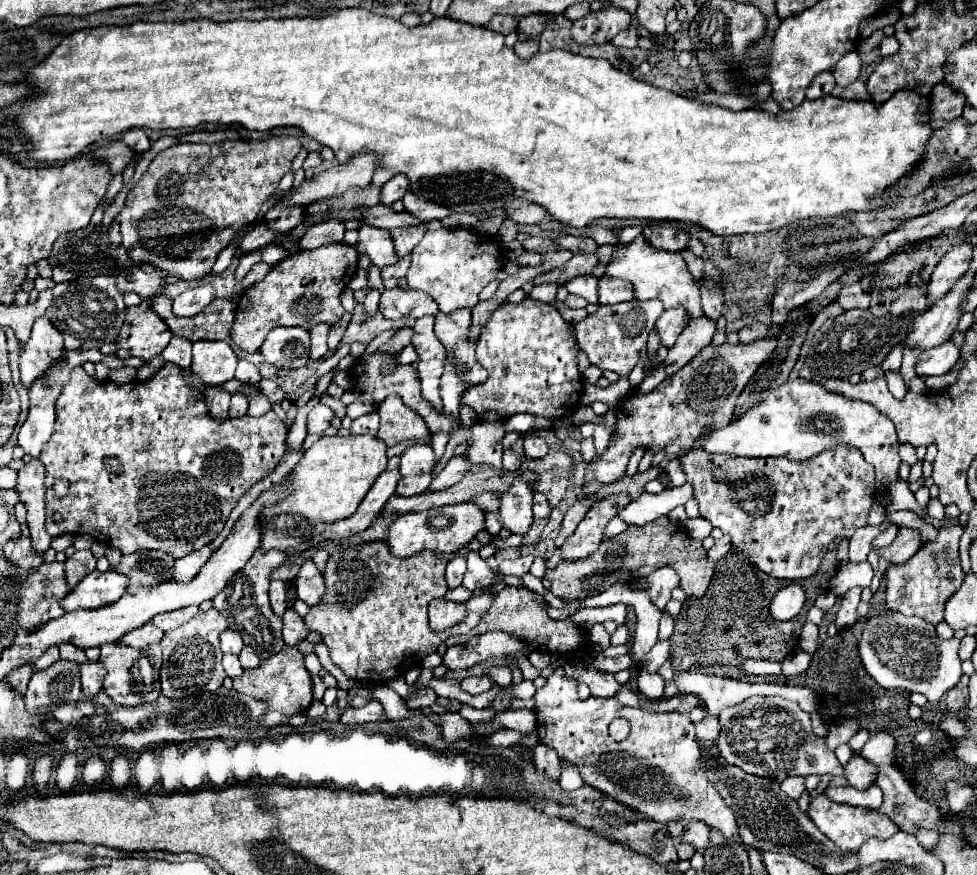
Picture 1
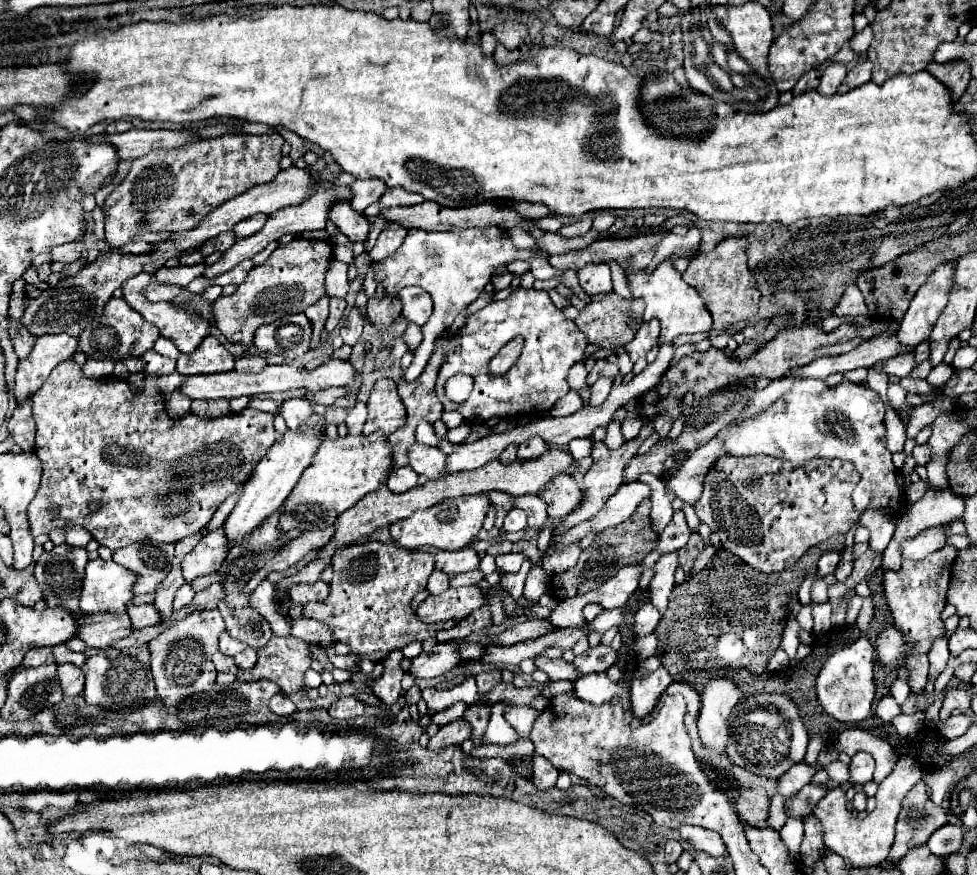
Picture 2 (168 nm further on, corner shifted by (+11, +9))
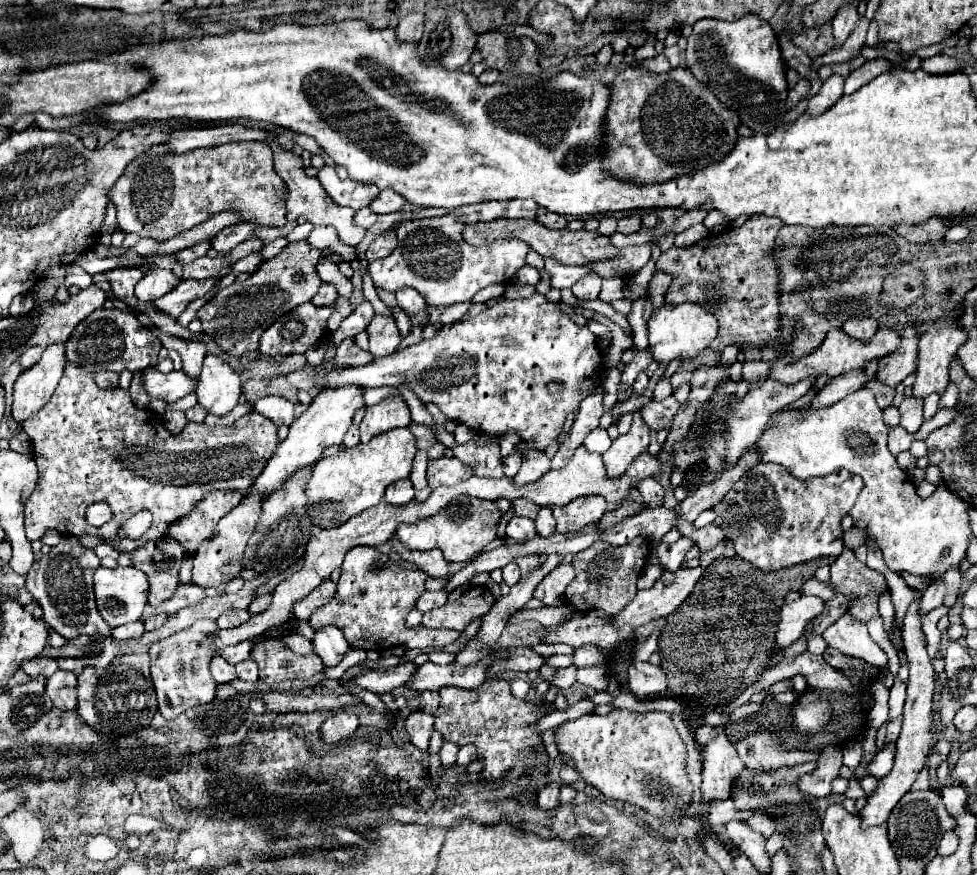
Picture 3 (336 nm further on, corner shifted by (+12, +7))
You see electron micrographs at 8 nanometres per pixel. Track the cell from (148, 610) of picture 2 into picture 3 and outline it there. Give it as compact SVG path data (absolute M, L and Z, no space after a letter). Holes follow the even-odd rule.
M137 620L137 622L129 622L129 624L113 628L111 638L115 638L115 640L131 640L131 638L141 638L143 632L145 632L143 620Z

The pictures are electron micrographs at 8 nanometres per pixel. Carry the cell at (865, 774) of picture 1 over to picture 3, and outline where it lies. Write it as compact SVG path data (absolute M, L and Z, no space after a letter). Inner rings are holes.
M885 746L885 748L883 748L881 752L877 752L875 758L871 760L871 764L869 764L869 774L871 774L871 776L877 776L877 778L887 776L887 774L891 772L891 768L893 768L893 758L895 758L895 750L889 748L889 746Z

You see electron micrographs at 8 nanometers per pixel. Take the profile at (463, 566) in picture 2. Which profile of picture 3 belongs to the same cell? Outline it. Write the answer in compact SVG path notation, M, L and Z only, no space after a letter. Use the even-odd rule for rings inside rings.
M395 542L395 550L397 550L397 554L401 554L401 558L405 558L405 560L413 562L417 568L425 570L431 578L447 578L447 574L449 574L449 562L445 560L445 556L439 550L411 552L407 548L401 548L397 542Z

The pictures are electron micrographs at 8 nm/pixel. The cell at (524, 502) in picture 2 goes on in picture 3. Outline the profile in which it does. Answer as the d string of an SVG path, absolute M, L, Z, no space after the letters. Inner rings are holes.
M543 506L535 518L535 528L539 536L551 536L555 532L555 518L549 506Z

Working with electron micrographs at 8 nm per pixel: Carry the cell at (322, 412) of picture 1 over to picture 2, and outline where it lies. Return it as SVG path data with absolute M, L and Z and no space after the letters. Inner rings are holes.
M290 398L290 400L284 400L280 404L280 410L278 410L278 414L284 418L284 422L286 422L286 426L290 430L302 428L312 412L314 410L312 410L312 406L310 406L310 402L306 398Z

